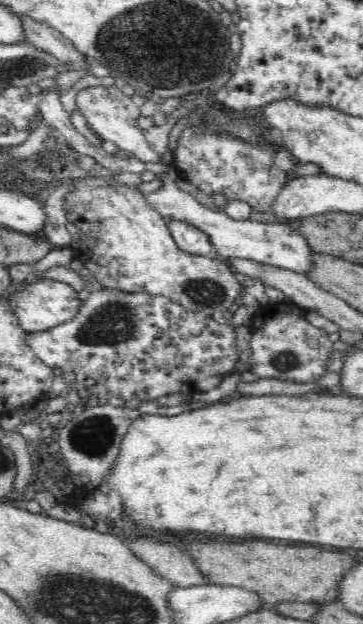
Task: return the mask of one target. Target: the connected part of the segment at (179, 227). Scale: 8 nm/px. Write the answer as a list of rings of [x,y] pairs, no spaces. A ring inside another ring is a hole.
[[[172,219],[169,228],[182,251],[210,259],[222,259],[208,235],[198,230],[197,227]]]

